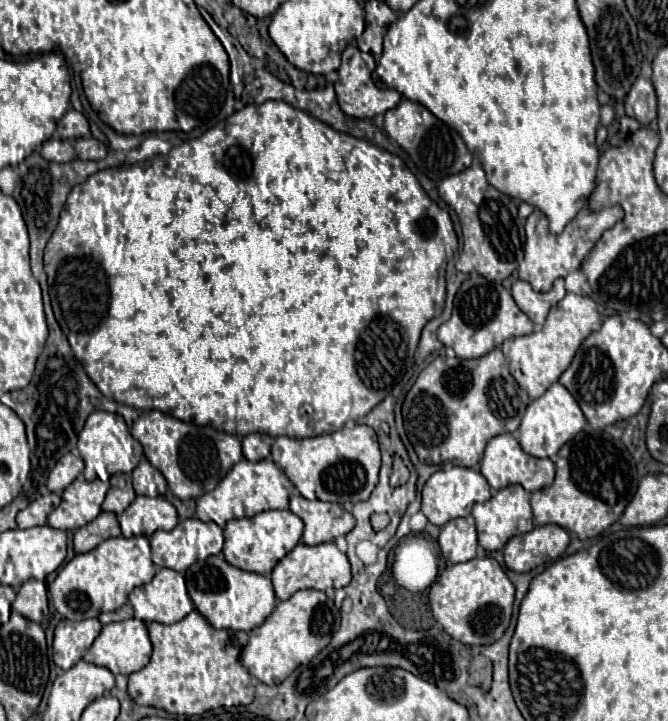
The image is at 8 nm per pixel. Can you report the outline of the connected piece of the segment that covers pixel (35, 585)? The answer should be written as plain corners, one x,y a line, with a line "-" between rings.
27,580
19,594
17,600
11,606
15,612
19,612
21,616
33,620
33,622
41,622
45,618
45,614
49,612
49,600
47,600
47,586
41,580

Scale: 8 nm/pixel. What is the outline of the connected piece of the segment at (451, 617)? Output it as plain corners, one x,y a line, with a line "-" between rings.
493,556
473,558
463,564
447,566
429,588
433,618
457,642
467,646
495,644
507,630
513,614
515,586

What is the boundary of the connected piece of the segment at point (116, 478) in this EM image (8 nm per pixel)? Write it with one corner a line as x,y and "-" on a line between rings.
113,474
111,488
109,488
101,508
105,512
121,514
133,500
135,500
135,490
131,484
131,474

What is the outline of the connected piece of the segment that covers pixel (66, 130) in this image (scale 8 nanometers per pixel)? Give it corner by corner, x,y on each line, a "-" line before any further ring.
71,108
57,122
57,134
59,134
59,138
67,138
67,140
75,140
75,138
81,138
81,136
91,136
89,122
81,112

